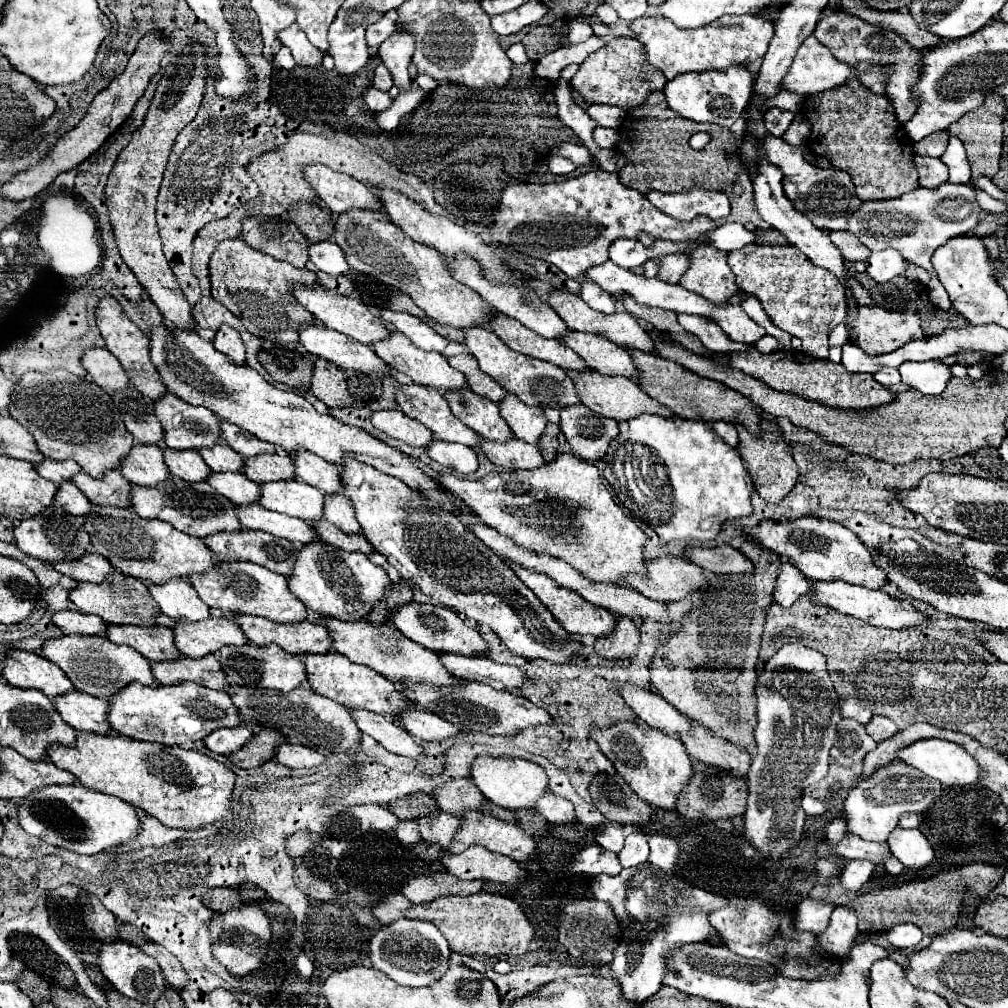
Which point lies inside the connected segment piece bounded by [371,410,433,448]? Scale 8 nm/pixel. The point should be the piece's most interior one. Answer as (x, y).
(392, 422)

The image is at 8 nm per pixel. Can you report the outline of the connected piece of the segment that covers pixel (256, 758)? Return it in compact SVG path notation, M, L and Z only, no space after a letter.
M259 730L253 736L255 736L255 740L251 740L251 744L247 744L247 748L241 748L239 752L233 752L231 756L227 756L231 760L231 764L235 764L237 768L261 766L263 762L267 762L275 756L275 746L279 742L283 742L281 734L273 732L273 730Z

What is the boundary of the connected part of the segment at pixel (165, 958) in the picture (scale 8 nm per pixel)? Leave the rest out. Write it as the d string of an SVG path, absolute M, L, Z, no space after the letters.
M148 938L147 940L143 940L141 950L147 952L147 954L151 954L151 956L157 960L157 964L159 964L159 968L161 968L161 972L163 972L163 978L165 978L175 990L181 990L181 988L185 986L187 974L185 974L185 970L181 968L179 960L177 960L171 952L167 952L163 946L155 944L155 942Z

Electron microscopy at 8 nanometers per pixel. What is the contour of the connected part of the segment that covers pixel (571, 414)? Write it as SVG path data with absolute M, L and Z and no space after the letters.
M583 404L563 408L559 426L571 444L573 454L583 460L601 460L609 442L619 434L615 420L599 416Z

